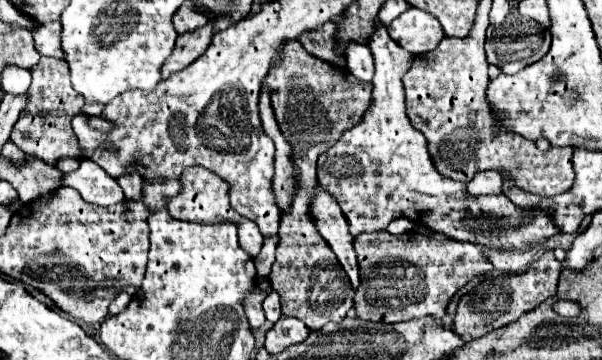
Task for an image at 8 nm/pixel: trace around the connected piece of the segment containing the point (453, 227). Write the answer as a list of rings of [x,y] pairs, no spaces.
[[[376,24],[376,32],[368,46],[376,64],[372,80],[374,104],[358,126],[346,130],[342,138],[318,158],[318,180],[338,200],[352,236],[386,230],[396,218],[426,222],[430,212],[434,232],[458,242],[490,248],[526,248],[526,244],[538,244],[538,240],[546,240],[560,232],[548,218],[548,212],[540,208],[518,208],[504,194],[490,194],[486,196],[486,202],[478,202],[478,198],[472,198],[466,192],[464,182],[450,180],[436,172],[426,138],[412,128],[404,106],[402,76],[410,70],[414,54],[398,46],[380,24]]]

